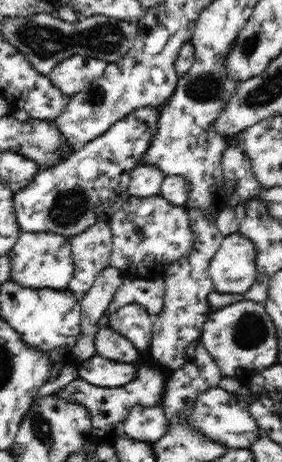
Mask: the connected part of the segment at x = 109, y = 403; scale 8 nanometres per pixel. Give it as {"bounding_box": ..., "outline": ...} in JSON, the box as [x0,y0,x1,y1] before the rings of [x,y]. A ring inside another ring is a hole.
{"bounding_box":[53,365,166,446],"outline":[[[137,365],[137,375],[131,383],[123,387],[97,387],[87,384],[87,381],[75,378],[69,385],[53,393],[53,397],[61,398],[65,402],[77,402],[88,411],[89,419],[93,429],[94,442],[97,446],[114,446],[115,441],[126,437],[124,432],[124,421],[133,407],[153,408],[161,406],[164,399],[166,378],[161,371],[157,371],[151,365]]]}

